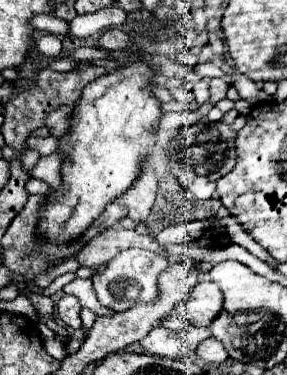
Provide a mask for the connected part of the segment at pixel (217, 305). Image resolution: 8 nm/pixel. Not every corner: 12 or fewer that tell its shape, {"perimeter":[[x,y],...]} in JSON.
{"perimeter":[[200,281],[176,305],[184,321],[208,325],[222,309],[218,285]]}

